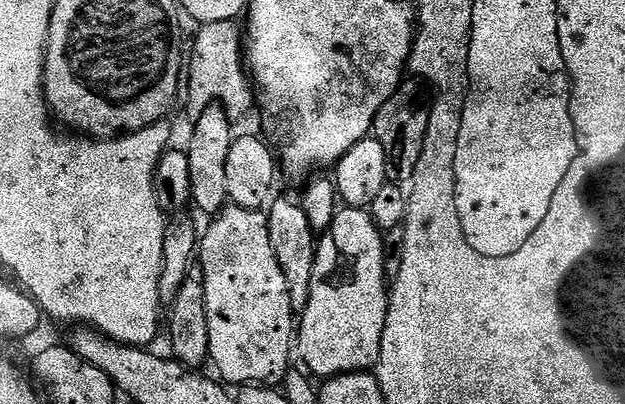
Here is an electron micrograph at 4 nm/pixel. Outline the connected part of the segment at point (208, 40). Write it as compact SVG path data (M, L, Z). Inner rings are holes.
M236 20L202 24L189 51L185 83L187 115L190 122L201 117L201 111L212 104L222 105L232 121L243 118L255 105L255 95L249 86L249 77L243 64L243 29Z

